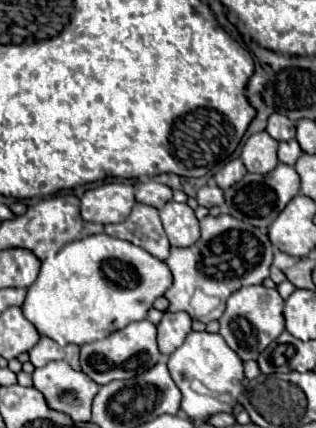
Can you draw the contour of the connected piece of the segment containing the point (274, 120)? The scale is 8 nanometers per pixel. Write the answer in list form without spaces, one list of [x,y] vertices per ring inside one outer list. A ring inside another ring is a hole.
[[[271,115],[267,123],[267,133],[277,141],[289,141],[295,137],[295,123],[289,121],[285,115]]]

